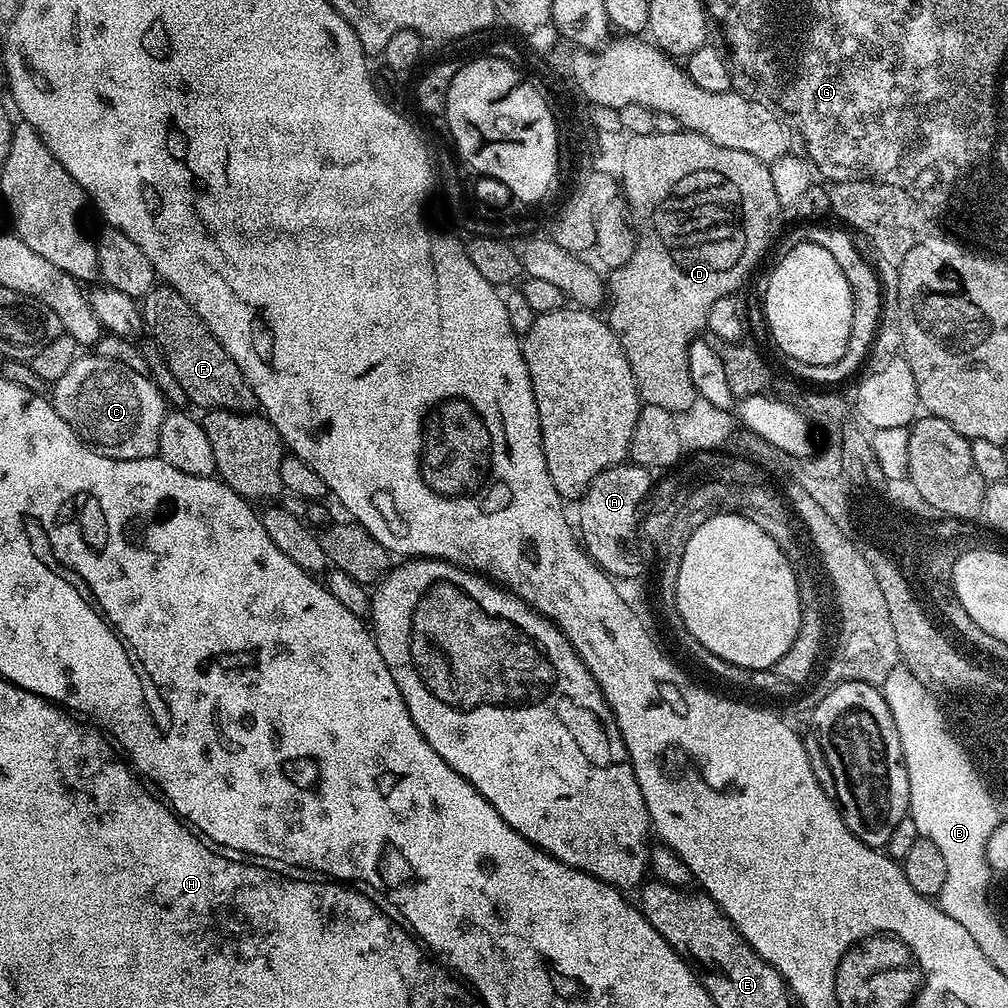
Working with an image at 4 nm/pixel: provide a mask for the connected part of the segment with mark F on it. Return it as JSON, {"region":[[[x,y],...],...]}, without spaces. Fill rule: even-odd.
{"region":[[[167,286],[152,288],[142,297],[143,327],[149,332],[168,368],[173,372],[178,384],[186,390],[189,401],[200,410],[221,408],[231,412],[257,411],[256,395],[250,382],[242,374],[240,367],[226,354],[226,350],[214,338],[214,334],[202,322],[202,318],[178,294],[178,290]]]}

